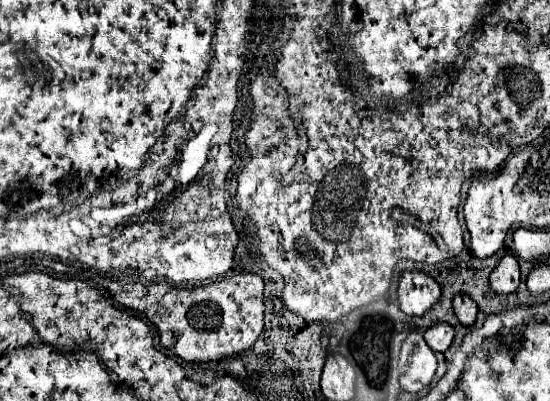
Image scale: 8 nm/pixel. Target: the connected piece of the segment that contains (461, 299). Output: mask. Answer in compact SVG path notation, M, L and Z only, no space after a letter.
M457 292L453 298L453 312L463 326L473 326L477 316L477 304L467 294Z

